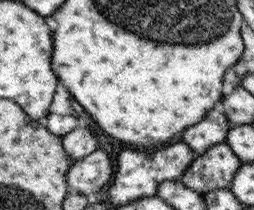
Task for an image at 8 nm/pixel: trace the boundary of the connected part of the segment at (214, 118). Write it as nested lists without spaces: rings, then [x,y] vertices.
[[[211,109],[205,116],[207,118],[185,128],[181,134],[181,142],[187,144],[197,157],[209,146],[224,142],[225,134],[230,128],[225,115],[215,109]]]

